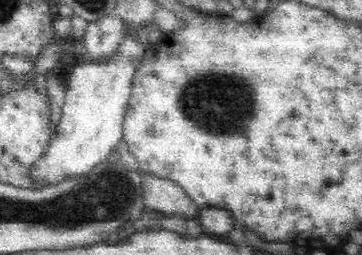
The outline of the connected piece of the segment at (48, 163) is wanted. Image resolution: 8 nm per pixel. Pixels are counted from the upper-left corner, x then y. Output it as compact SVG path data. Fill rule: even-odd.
M126 37L122 43L122 56L116 64L101 66L101 64L85 62L74 67L70 75L69 89L65 93L61 115L51 124L47 141L43 143L43 149L39 151L39 155L31 163L27 163L25 172L20 177L21 186L37 190L58 189L62 183L73 182L74 179L90 174L95 166L107 160L109 154L116 150L117 144L123 139L123 122L129 103L133 72L142 61L144 48L145 44L141 46Z

